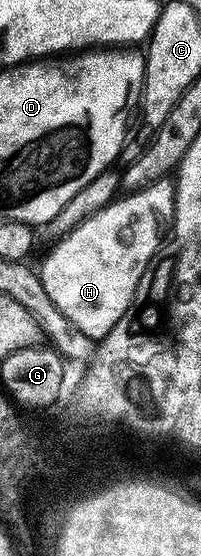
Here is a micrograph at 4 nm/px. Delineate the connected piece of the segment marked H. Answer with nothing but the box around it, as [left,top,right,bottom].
[37,179,175,339]

